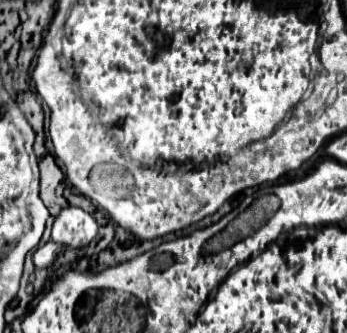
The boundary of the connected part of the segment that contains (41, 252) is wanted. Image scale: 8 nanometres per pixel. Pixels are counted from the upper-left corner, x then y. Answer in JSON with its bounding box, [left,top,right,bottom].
[34,241,64,269]

